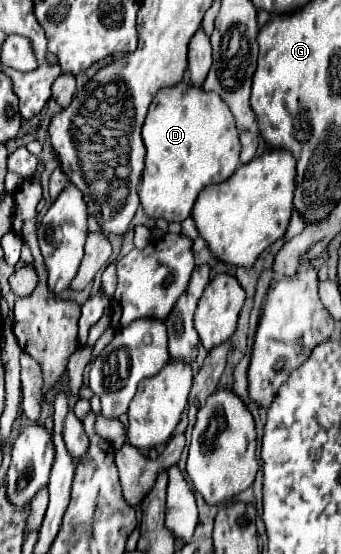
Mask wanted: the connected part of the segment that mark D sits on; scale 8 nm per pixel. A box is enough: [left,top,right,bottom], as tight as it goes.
[138,83,240,223]

